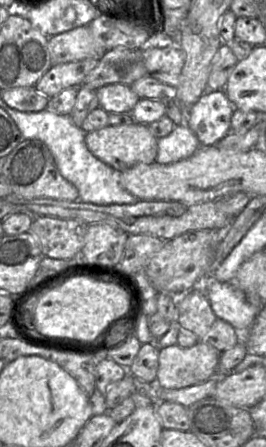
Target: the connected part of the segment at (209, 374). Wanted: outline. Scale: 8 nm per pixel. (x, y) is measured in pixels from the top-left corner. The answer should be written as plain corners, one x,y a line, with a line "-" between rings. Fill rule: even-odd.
202,341
190,348
173,345
160,349
155,385
180,389
203,383
217,374
220,354

